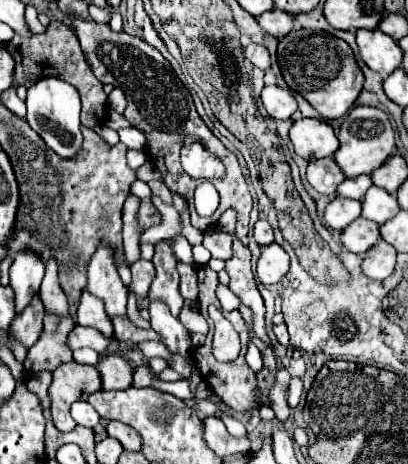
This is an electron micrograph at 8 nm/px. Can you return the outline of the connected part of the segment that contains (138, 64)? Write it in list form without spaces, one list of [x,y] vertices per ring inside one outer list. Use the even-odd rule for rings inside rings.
[[[70,16],[70,20],[72,20],[72,26],[78,34],[82,52],[86,54],[86,60],[92,66],[92,72],[96,74],[96,78],[100,82],[106,82],[106,84],[112,84],[112,86],[124,90],[126,100],[128,100],[128,108],[126,108],[124,116],[134,128],[138,128],[148,138],[148,148],[150,148],[148,154],[152,154],[154,166],[160,170],[160,174],[168,176],[168,188],[174,194],[180,194],[189,204],[192,226],[198,228],[198,230],[206,230],[210,226],[216,226],[218,218],[221,217],[225,209],[234,208],[238,220],[235,233],[239,239],[247,236],[250,230],[249,219],[253,200],[246,180],[240,172],[238,160],[206,128],[206,124],[202,122],[202,118],[198,116],[198,112],[194,108],[192,94],[180,82],[180,78],[172,70],[170,62],[154,46],[146,44],[142,38],[130,36],[126,32],[112,32],[108,24],[86,20],[86,18],[80,18],[80,16]],[[186,134],[200,136],[204,140],[206,150],[210,150],[212,154],[216,154],[218,158],[222,158],[226,162],[226,176],[223,179],[214,180],[214,186],[221,198],[221,210],[219,209],[220,212],[214,212],[208,218],[199,216],[194,207],[193,195],[198,182],[190,182],[190,176],[180,166],[180,158],[178,158],[180,148],[182,148],[180,142]]]

